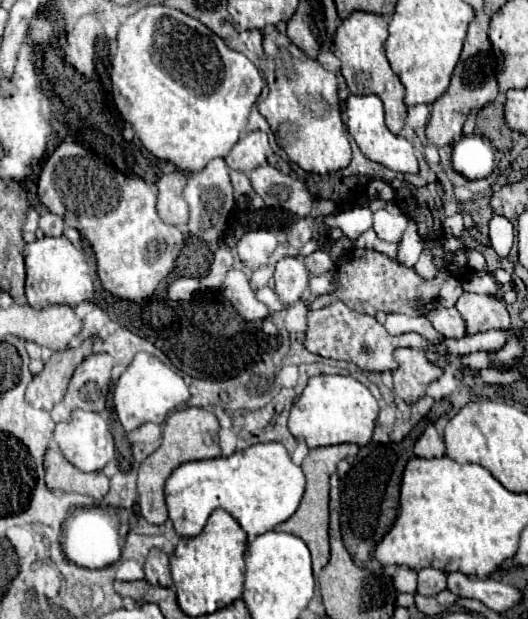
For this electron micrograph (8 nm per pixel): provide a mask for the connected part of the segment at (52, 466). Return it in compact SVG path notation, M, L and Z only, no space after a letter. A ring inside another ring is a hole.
M48 448L44 454L44 466L46 466L46 486L50 490L62 490L62 492L78 492L92 496L96 502L102 500L108 492L108 478L102 470L98 472L82 472L74 468L58 448Z

